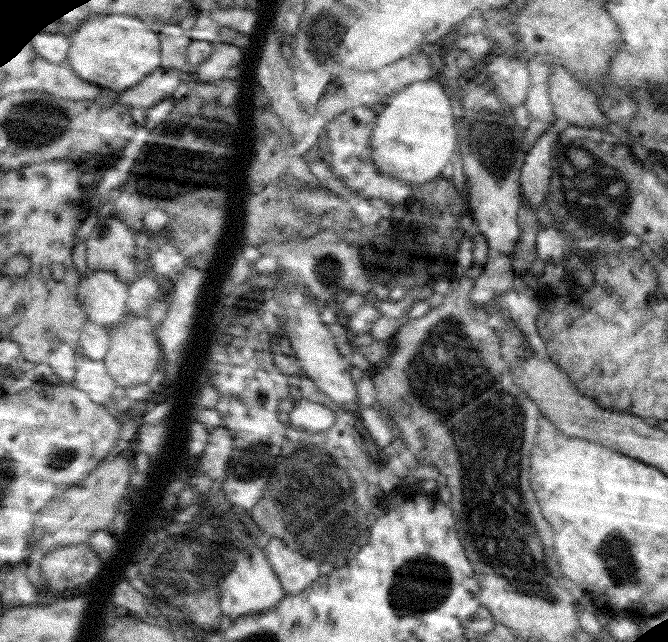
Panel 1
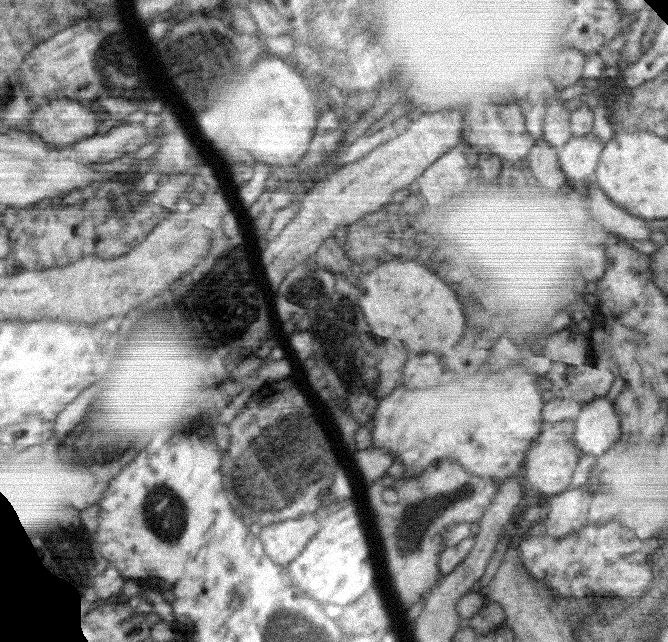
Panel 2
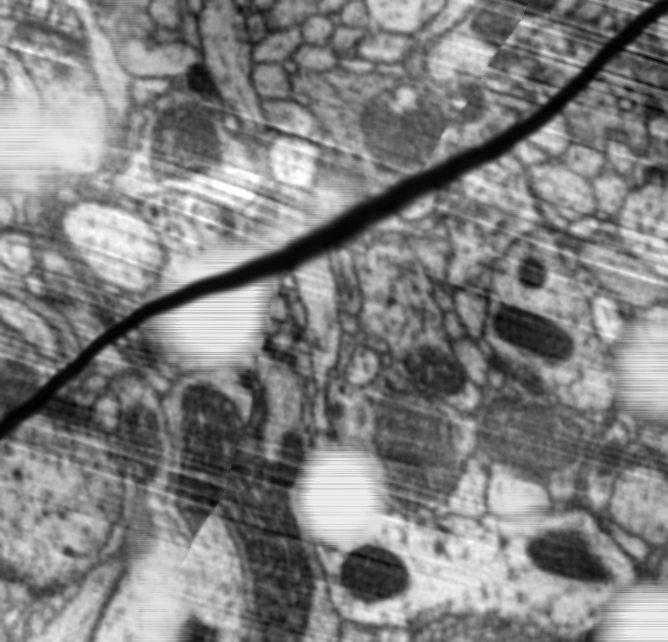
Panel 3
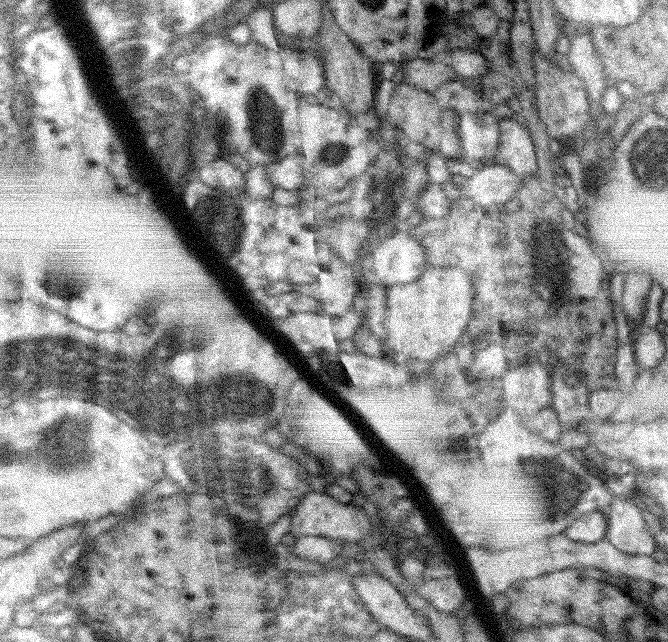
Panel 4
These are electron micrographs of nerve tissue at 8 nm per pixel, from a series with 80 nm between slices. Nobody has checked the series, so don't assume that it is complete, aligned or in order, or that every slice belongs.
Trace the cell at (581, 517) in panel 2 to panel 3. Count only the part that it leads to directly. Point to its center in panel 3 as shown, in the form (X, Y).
(611, 189)

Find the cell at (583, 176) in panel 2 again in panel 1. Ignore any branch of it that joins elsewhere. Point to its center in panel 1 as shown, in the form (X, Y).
(174, 42)

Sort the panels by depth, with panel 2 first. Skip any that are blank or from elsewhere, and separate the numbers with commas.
2, 1, 3, 4

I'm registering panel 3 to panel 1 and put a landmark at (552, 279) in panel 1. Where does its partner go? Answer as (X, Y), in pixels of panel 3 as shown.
(78, 403)

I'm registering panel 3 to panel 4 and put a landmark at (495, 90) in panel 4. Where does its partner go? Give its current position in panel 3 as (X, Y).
(585, 113)

